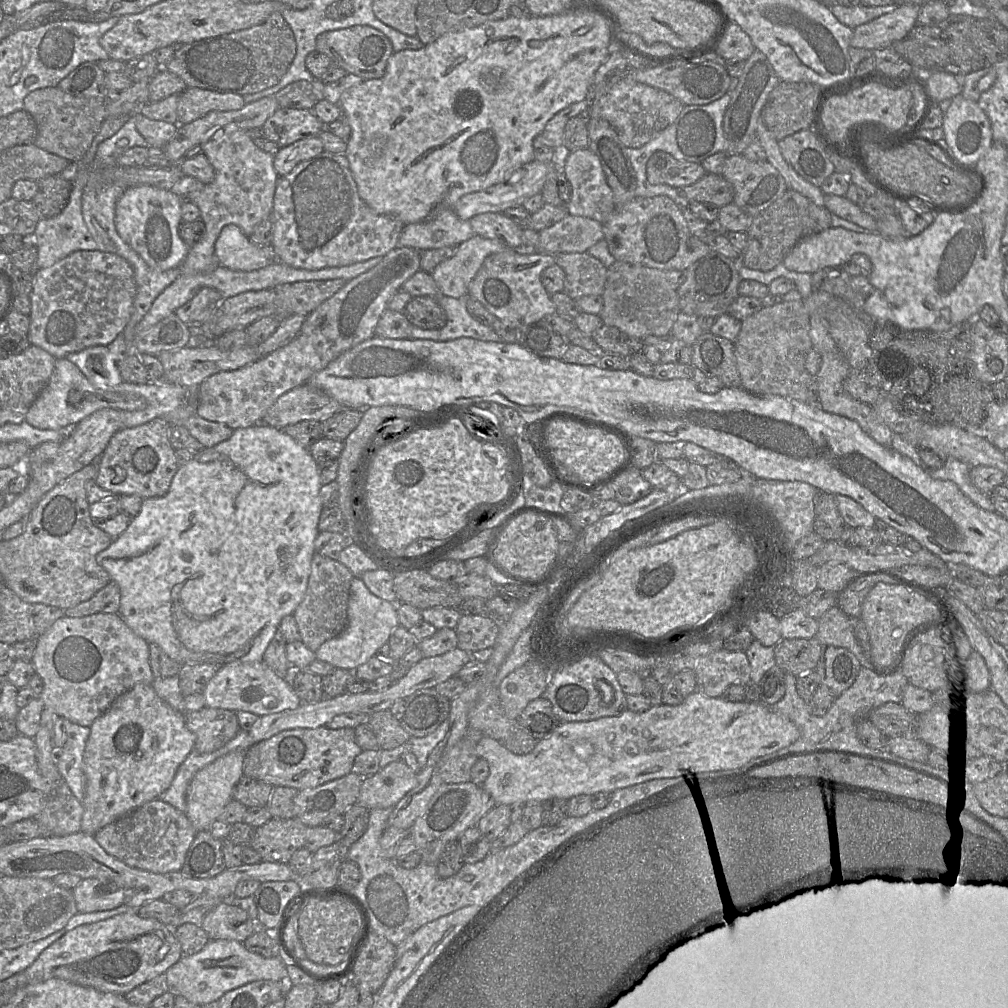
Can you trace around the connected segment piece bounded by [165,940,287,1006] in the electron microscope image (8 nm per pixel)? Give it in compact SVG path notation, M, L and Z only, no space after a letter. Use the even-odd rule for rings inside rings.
M210 940L194 955L183 957L166 971L169 992L203 1006L219 999L227 992L258 980L287 982L287 966L280 957L264 958L248 951L235 940Z

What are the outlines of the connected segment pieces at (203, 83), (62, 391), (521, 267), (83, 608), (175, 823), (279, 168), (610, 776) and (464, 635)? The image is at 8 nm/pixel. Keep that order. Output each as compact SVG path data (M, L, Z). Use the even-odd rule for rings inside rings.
M276 11L262 24L248 29L183 44L162 68L180 77L187 87L245 96L278 84L295 55L293 31L282 14Z
M63 357L56 358L49 382L30 406L25 420L38 429L58 430L72 428L87 416L103 408L136 411L146 406L147 401L141 395L96 388L74 363Z
M505 250L485 258L477 274L469 284L468 296L478 300L491 314L507 326L519 329L556 313L551 295L541 281L541 273L556 264L555 255L521 254Z
M111 580L90 599L64 610L65 616L83 617L96 613L118 613L120 598L120 588L116 582Z
M153 800L104 826L94 837L108 854L125 864L163 874L182 869L196 834L185 813L166 802Z
M319 136L298 140L288 146L280 147L274 155L273 167L279 176L287 175L297 164L309 160L324 151Z
M694 691L679 705L660 704L644 712L627 709L617 716L561 722L549 736L538 740L530 753L524 755L510 752L500 741L483 737L476 745L478 758L485 759L489 764L489 775L482 788L496 805L510 806L613 792L659 778L705 775L707 772L736 769L757 757L786 748L799 738L799 729L789 719L771 710L770 706L761 702L730 702Z
M462 614L455 631L457 647L467 652L475 652L494 646L499 627L486 615Z

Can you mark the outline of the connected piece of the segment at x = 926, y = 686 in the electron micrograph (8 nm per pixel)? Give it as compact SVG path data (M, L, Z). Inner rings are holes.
M940 627L922 633L911 642L901 672L909 684L928 692L935 692L951 682L958 675L959 670L960 660L948 641L947 629Z

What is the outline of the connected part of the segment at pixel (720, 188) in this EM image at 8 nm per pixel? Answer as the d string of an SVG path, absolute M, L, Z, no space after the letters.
M706 173L700 180L681 189L685 202L699 201L723 207L734 198L733 186L722 175Z

